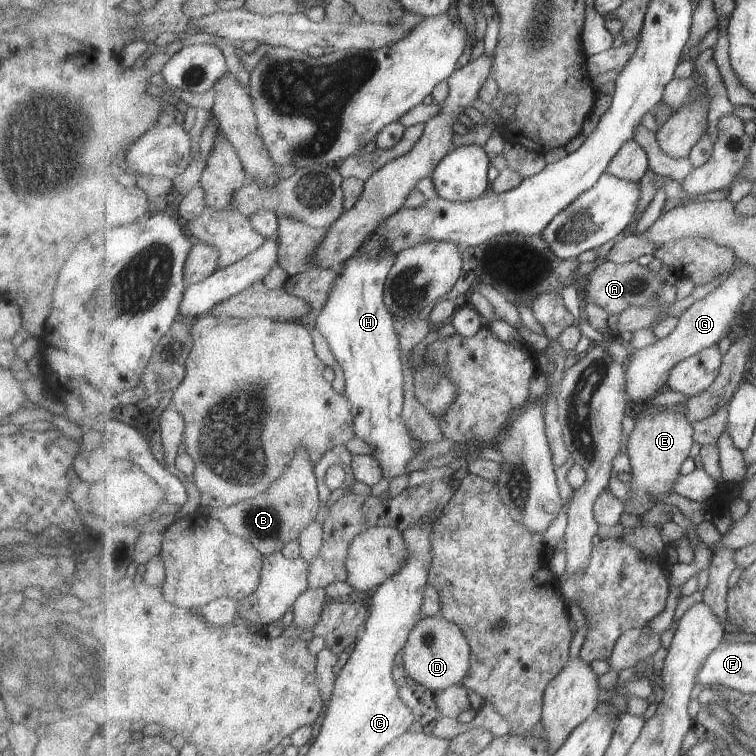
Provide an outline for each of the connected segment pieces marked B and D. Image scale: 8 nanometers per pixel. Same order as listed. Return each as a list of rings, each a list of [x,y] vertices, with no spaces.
[[[304,445],[298,446],[296,456],[292,458],[287,471],[272,483],[272,486],[253,500],[247,499],[231,507],[208,510],[208,515],[225,524],[227,531],[238,538],[251,542],[264,556],[282,552],[285,546],[292,541],[298,541],[301,534],[317,520],[317,514],[321,510],[319,500],[319,484],[315,476],[315,462],[311,459],[310,450]]]
[[[425,617],[411,632],[410,640],[406,648],[403,648],[402,654],[404,666],[409,670],[409,674],[422,686],[433,691],[445,691],[454,685],[461,685],[469,676],[472,666],[472,649],[470,642],[467,641],[466,634],[462,629],[452,621],[444,617]]]

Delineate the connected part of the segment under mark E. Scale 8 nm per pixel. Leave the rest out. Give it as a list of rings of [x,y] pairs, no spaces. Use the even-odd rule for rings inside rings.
[[[666,408],[655,415],[639,414],[636,426],[628,438],[627,452],[632,466],[632,480],[627,486],[630,495],[624,502],[626,513],[643,517],[660,503],[659,498],[674,493],[683,464],[689,459],[694,442],[694,426],[682,409]]]

